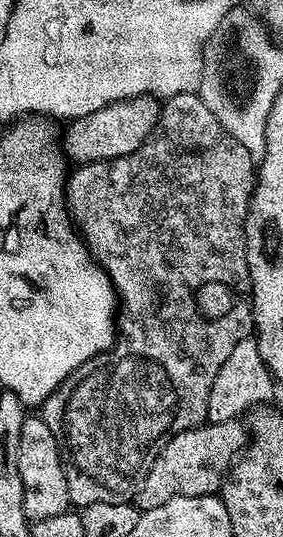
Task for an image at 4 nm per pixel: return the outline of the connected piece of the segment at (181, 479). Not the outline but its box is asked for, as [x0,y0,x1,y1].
[135,421,247,512]

